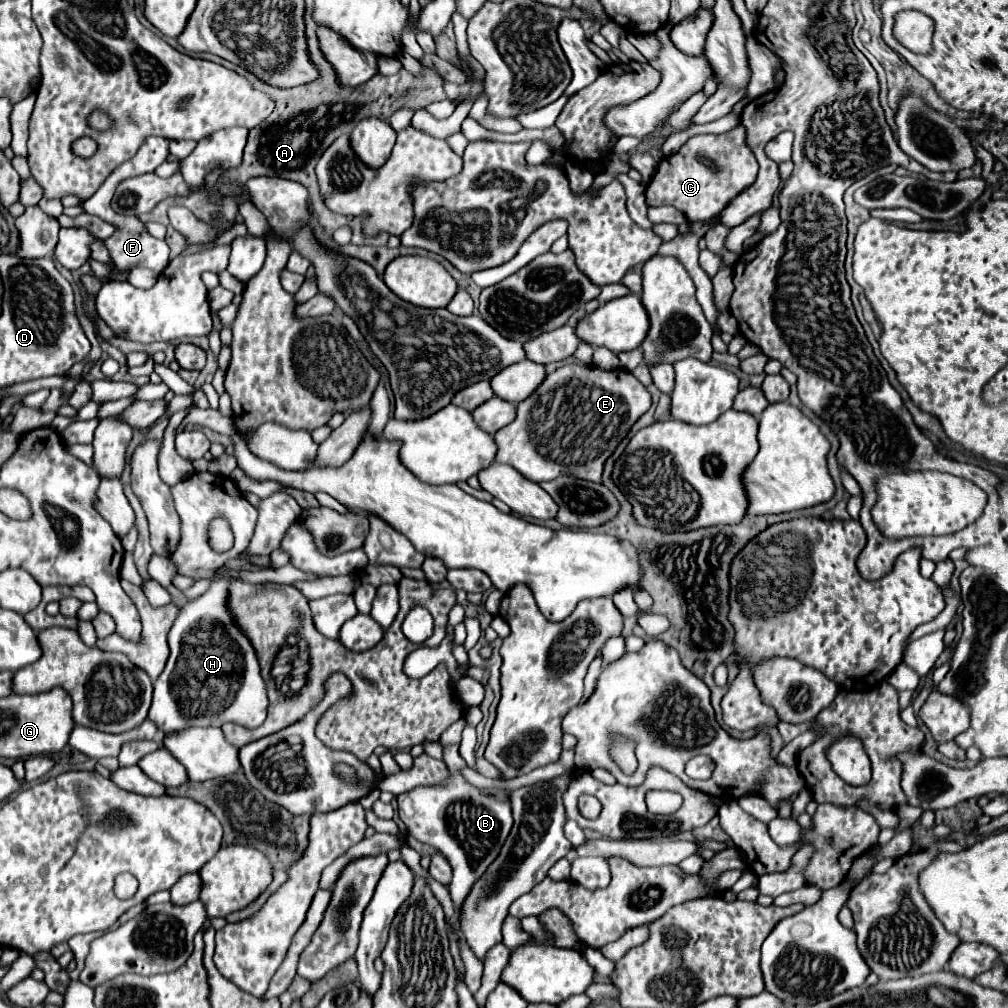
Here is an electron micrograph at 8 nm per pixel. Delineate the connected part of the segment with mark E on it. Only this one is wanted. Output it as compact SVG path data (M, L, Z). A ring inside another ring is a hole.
M567 364L557 368L549 374L539 388L517 404L517 416L511 424L495 432L497 456L495 462L509 464L517 472L521 472L527 480L545 482L553 480L561 474L569 474L589 482L601 482L601 472L605 460L617 448L617 444L625 438L629 428L637 422L641 414L649 410L649 392L647 388L627 370L601 370L597 366L581 366L581 364Z

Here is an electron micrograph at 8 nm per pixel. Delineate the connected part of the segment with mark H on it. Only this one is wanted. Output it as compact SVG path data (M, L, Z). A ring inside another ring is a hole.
M219 580L201 596L191 600L169 632L171 656L163 674L155 682L149 718L163 734L189 726L221 726L235 722L257 728L267 716L267 692L259 674L255 650L233 624L225 600L231 582Z

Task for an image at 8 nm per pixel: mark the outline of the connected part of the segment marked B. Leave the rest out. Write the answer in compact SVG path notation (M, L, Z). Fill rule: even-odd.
M457 746L443 748L445 764L449 776L435 786L417 786L409 792L397 796L399 816L407 826L407 834L415 840L439 850L453 868L453 880L449 884L455 914L461 914L463 902L471 892L471 886L485 874L491 862L499 856L501 846L513 826L511 806L505 798L485 794L481 788L473 786L463 774L465 760L461 758Z

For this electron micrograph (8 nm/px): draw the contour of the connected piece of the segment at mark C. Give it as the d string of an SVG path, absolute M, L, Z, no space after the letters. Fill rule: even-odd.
M739 124L735 126L733 130L729 132L723 132L723 134L701 134L701 136L693 136L677 154L669 156L669 158L663 158L655 176L651 178L647 190L645 190L645 196L647 196L647 204L649 206L675 206L677 210L681 210L689 222L697 222L697 220L709 220L713 216L717 216L727 204L729 200L733 200L737 194L741 194L745 188L749 188L755 178L757 178L757 172L759 172L759 164L751 152L751 148L747 146L747 134L745 134L745 126ZM719 154L719 176L715 176L709 168L705 168L703 164L697 162L697 156L707 156L711 160L717 160L715 156Z

